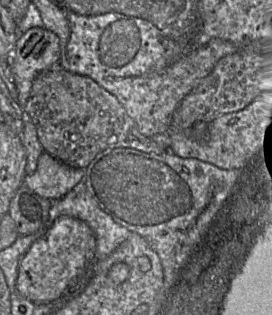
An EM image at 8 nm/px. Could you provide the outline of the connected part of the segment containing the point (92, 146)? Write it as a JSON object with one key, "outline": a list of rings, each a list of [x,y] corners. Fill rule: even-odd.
{"outline":[[[60,63],[34,79],[24,115],[36,127],[44,151],[72,167],[85,169],[97,154],[108,148],[133,148],[156,154],[171,151],[142,134],[114,95],[90,77],[65,70]]]}

